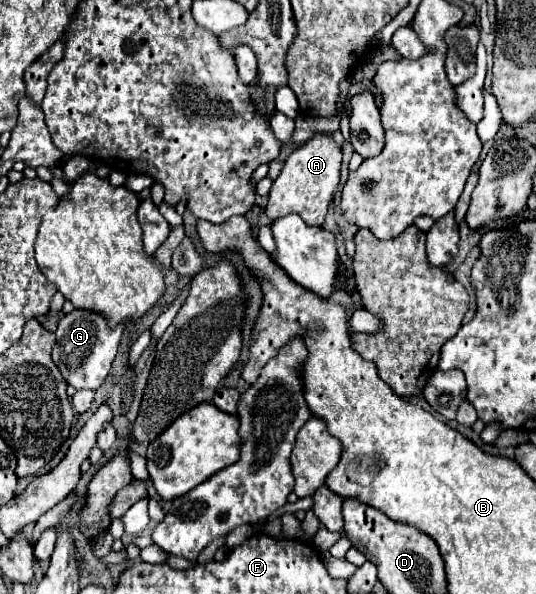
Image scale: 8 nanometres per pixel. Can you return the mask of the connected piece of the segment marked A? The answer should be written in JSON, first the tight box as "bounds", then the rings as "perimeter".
{"bounds":[264,133,342,227],"perimeter":[[[316,133],[310,141],[306,141],[300,149],[292,151],[292,155],[288,157],[282,173],[270,187],[268,205],[264,213],[272,221],[276,221],[278,217],[284,217],[286,213],[298,213],[306,221],[306,225],[320,227],[324,223],[328,205],[332,203],[338,191],[340,163],[342,163],[342,151],[334,143],[332,135]]]}

